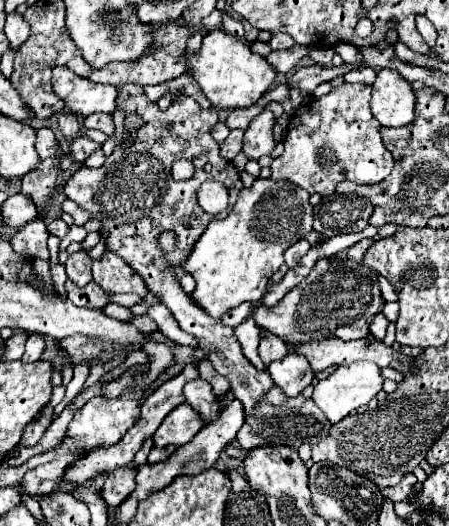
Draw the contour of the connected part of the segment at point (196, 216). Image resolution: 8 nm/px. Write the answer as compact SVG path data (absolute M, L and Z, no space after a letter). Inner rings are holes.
M120 86L118 88L118 108L124 110L124 114L140 114L142 120L148 120L146 124L142 124L142 128L132 136L134 144L132 146L116 146L112 156L106 158L106 164L98 170L94 168L86 168L82 166L66 184L64 184L64 194L66 198L70 198L72 202L76 202L82 210L88 210L94 214L94 218L98 220L104 220L106 224L106 230L108 230L108 250L112 250L114 254L118 254L120 258L124 258L146 282L148 290L154 292L160 302L174 314L174 318L178 320L178 324L182 326L184 332L192 334L198 342L200 342L200 348L204 350L204 354L210 358L212 366L216 368L218 374L222 374L224 378L228 378L230 386L232 386L232 392L234 396L244 404L244 410L246 414L252 414L254 408L256 408L256 402L274 386L272 378L268 372L260 372L256 370L250 362L246 362L244 354L242 354L242 348L238 346L238 340L234 338L234 330L224 326L220 320L214 320L212 316L208 316L202 308L198 308L192 298L182 290L182 286L178 284L176 276L174 276L174 266L180 266L186 256L190 254L192 246L196 244L196 240L200 238L200 234L206 230L206 224L214 218L224 218L232 212L232 206L242 190L242 180L240 180L240 174L238 170L234 168L232 162L226 162L222 156L220 156L220 148L218 148L218 142L210 136L210 128L218 122L218 114L214 108L208 108L204 110L194 98L190 96L182 96L180 100L172 102L172 106L162 112L156 104L148 102L148 98L144 96L142 88L140 86ZM178 158L184 158L184 160L190 160L194 166L196 166L196 176L192 180L186 180L186 182L176 182L172 180L170 176L170 166L174 160ZM204 164L212 164L212 170L210 172L204 172ZM204 180L220 180L226 184L228 192L230 192L230 206L220 212L220 214L206 214L200 206L198 206L198 200L196 200L196 192L198 192L198 186L204 182ZM164 230L172 230L176 234L176 246L172 252L164 252L158 248L158 238Z

